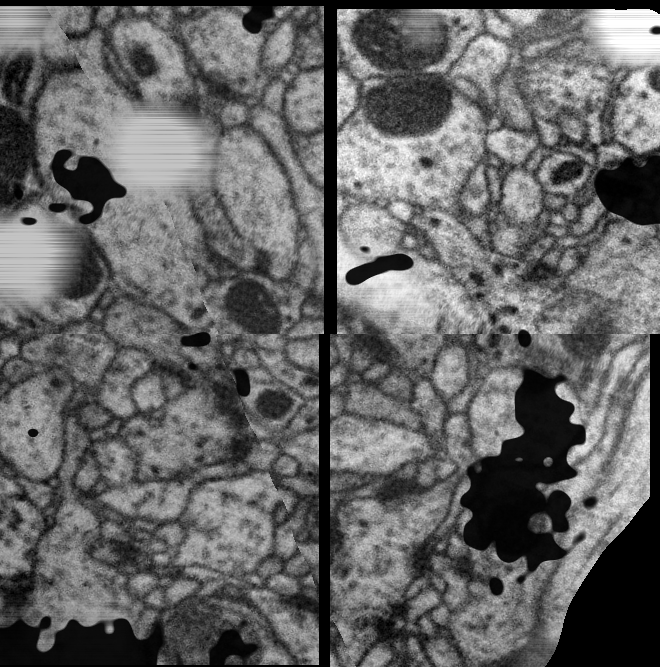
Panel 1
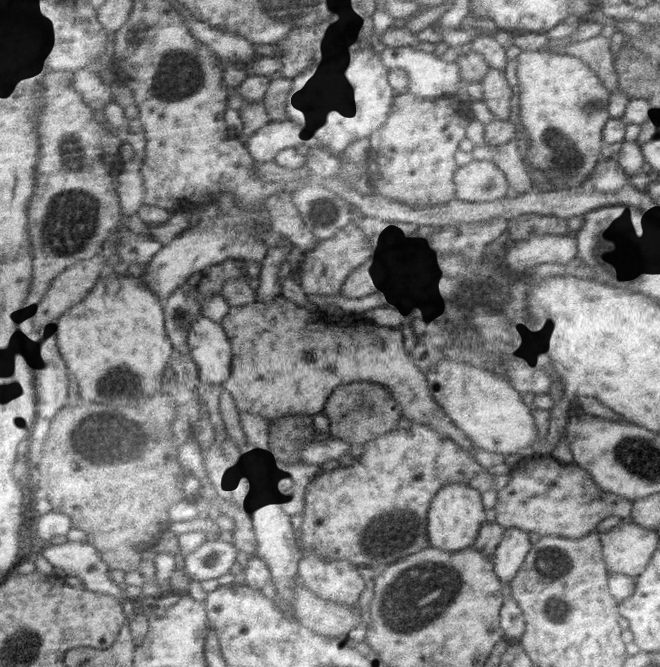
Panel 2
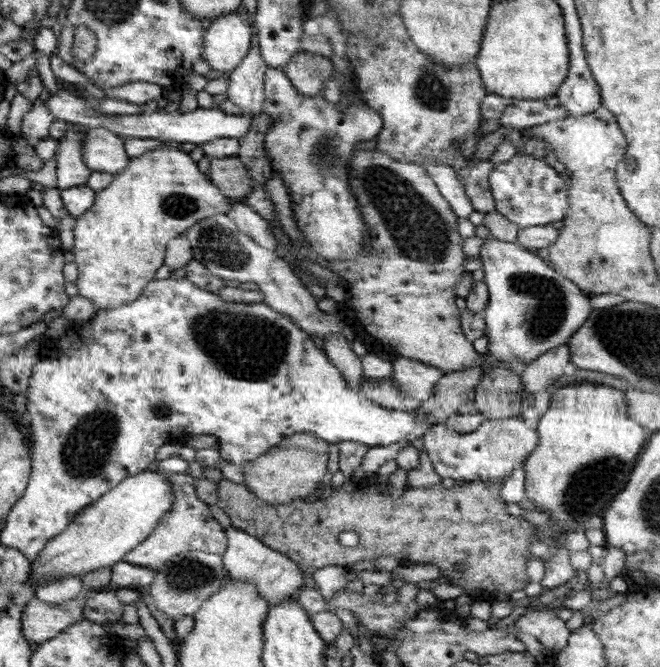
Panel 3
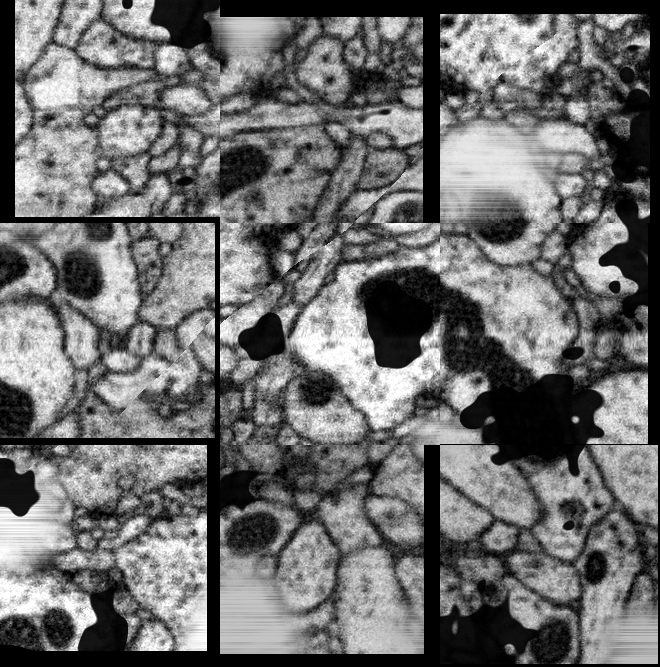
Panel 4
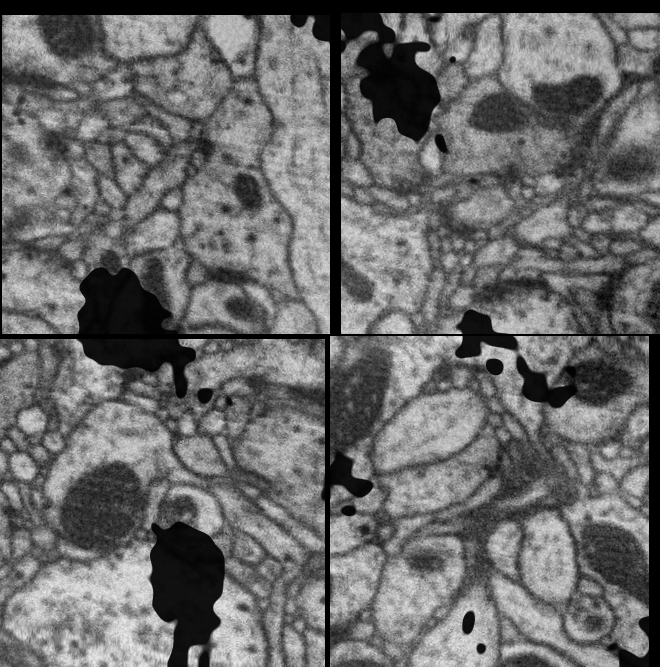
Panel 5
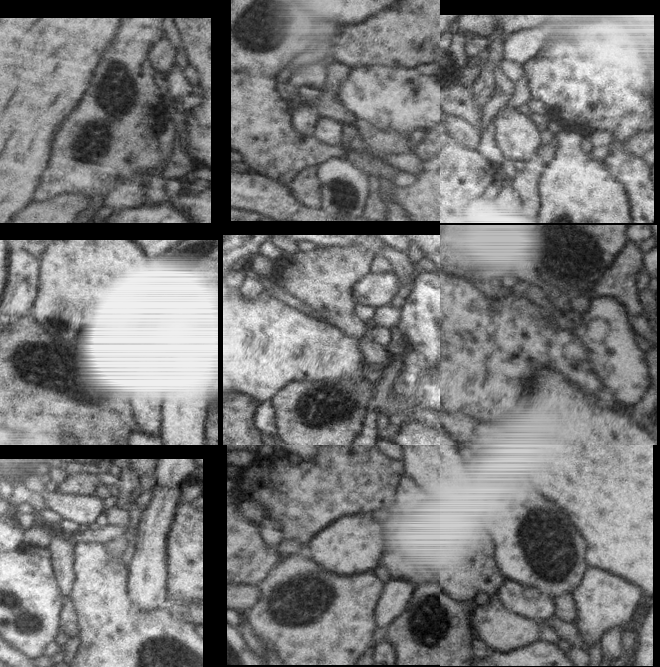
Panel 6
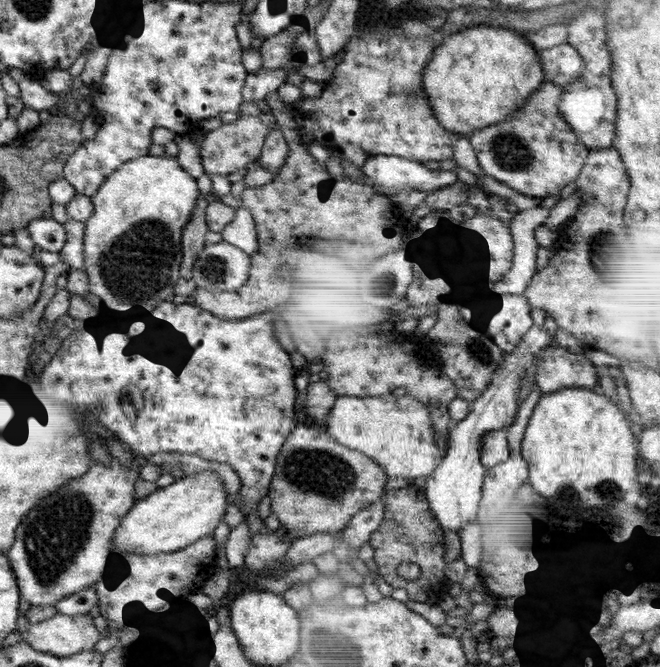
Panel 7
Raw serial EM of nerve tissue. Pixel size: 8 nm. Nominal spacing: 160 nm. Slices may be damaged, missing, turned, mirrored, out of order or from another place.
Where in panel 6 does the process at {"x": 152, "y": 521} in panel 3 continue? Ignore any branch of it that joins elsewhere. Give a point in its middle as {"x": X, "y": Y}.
{"x": 436, "y": 456}

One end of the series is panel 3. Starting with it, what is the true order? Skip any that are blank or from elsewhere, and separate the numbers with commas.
3, 4, 5, 7, 6, 2, 1

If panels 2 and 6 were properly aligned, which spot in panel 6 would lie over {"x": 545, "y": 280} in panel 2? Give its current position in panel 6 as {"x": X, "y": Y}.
{"x": 520, "y": 348}

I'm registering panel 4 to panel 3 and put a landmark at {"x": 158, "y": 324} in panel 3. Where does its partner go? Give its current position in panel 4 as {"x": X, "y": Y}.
{"x": 468, "y": 285}

